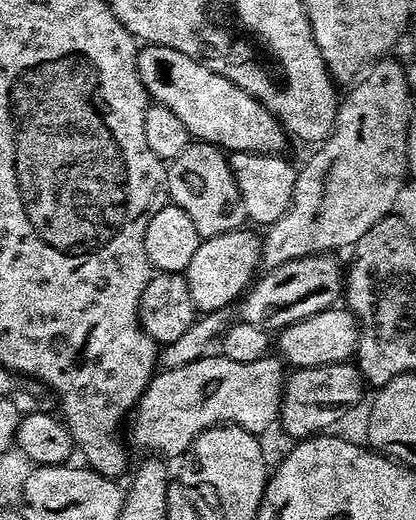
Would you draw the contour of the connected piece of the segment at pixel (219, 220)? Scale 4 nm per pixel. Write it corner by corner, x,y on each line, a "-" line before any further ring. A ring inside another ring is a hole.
189,143
187,150
183,150
183,154
179,154
179,158
168,161
165,183
169,185
168,199
179,205
183,214
187,214
187,218
191,218
191,222
195,222
195,230
203,238
227,234
246,223
245,207
241,201
239,186
231,174
229,159
216,144

